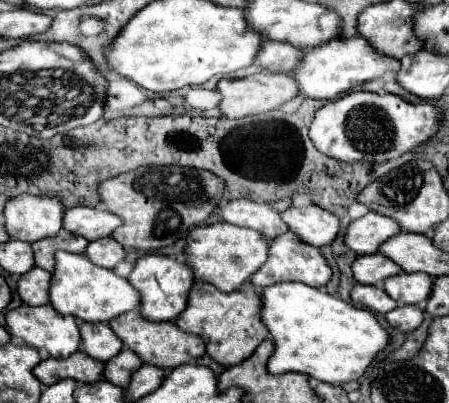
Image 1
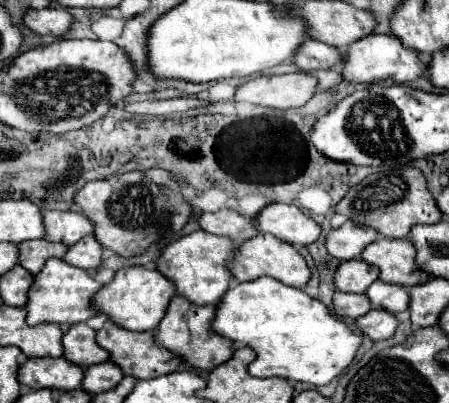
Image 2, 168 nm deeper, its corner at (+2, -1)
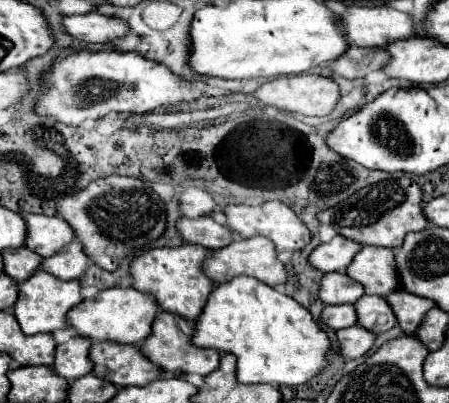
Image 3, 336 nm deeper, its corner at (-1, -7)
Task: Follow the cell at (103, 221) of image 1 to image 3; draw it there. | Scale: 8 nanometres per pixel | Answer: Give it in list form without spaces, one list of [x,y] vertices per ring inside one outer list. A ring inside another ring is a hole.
[[[25,215],[27,225],[27,239],[25,247],[29,251],[35,251],[41,257],[51,257],[59,247],[67,245],[75,237],[71,235],[71,227],[63,223],[59,215],[47,217],[47,215]]]

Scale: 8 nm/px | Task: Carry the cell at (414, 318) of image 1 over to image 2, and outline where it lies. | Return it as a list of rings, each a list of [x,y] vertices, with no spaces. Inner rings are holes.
[[[372,309],[364,317],[356,319],[356,325],[364,335],[368,335],[372,341],[390,339],[398,327],[398,319],[394,313],[388,313],[386,309]]]

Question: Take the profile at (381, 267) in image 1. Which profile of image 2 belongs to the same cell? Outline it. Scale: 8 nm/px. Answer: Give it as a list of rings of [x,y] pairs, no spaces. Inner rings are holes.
[[[342,261],[334,273],[334,283],[338,291],[348,293],[364,293],[376,279],[380,277],[380,269],[358,261]]]

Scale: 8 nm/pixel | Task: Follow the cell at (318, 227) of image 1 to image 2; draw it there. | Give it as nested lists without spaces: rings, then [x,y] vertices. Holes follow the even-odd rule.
[[[290,203],[266,205],[256,217],[256,227],[260,229],[260,233],[272,233],[274,237],[296,247],[314,243],[322,231],[310,215]]]

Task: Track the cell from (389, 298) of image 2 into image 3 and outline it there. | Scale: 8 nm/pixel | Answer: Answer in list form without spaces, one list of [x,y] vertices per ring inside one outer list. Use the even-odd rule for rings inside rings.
[[[363,295],[355,303],[355,311],[357,311],[357,323],[367,331],[373,331],[375,335],[385,333],[395,325],[395,315],[391,307],[387,307],[387,301],[383,297]]]

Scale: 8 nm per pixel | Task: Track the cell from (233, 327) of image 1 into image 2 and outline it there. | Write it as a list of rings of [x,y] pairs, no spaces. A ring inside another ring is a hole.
[[[174,295],[164,319],[160,321],[160,329],[156,333],[156,339],[160,345],[168,347],[176,355],[184,357],[190,365],[198,369],[214,369],[228,359],[232,359],[234,353],[234,341],[228,337],[222,337],[214,333],[212,329],[212,319],[216,317],[216,307],[214,305],[196,305],[188,301],[186,297]]]

